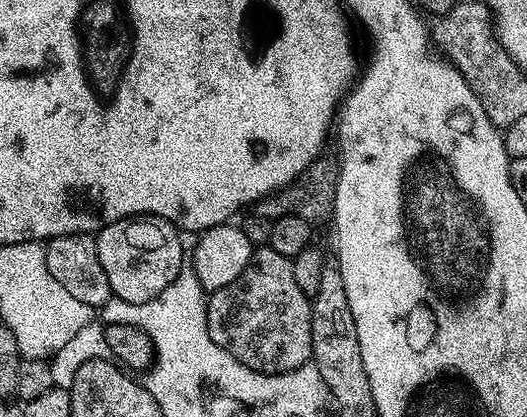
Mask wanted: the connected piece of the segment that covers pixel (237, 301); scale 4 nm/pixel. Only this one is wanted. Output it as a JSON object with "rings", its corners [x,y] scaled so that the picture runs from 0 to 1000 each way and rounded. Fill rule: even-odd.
{"rings":[[[490,592],[471,643],[433,688],[397,705],[391,782],[446,856],[490,894],[545,894],[583,873],[592,847],[590,715],[562,679],[558,628],[548,616]]]}

